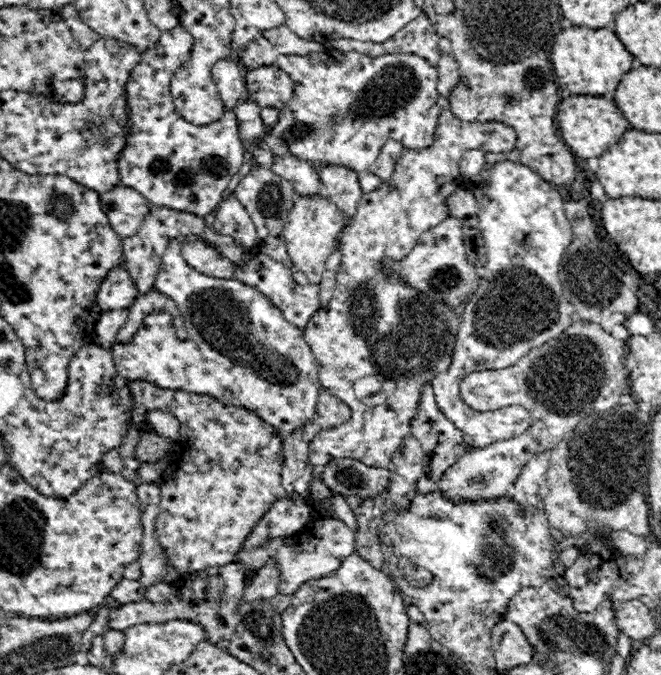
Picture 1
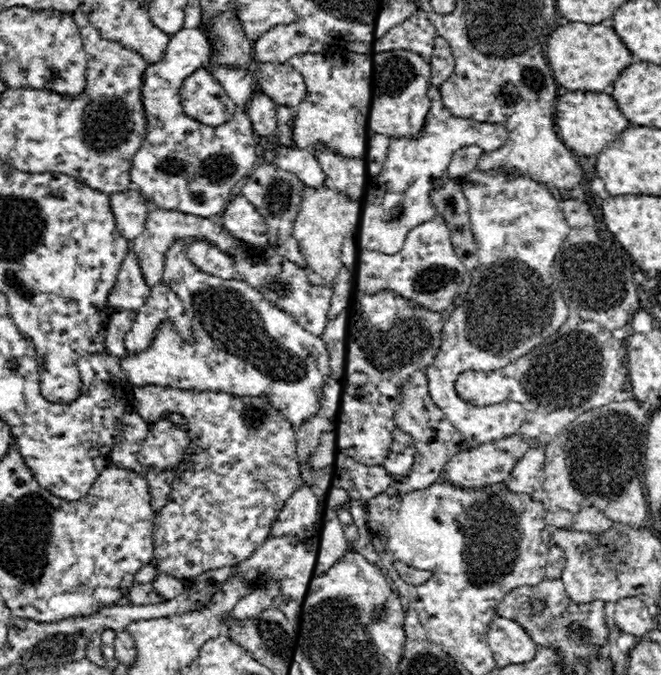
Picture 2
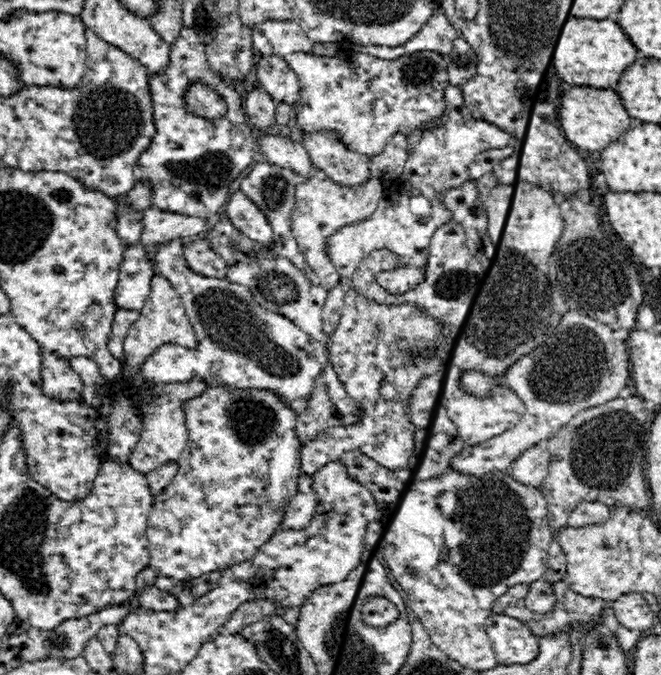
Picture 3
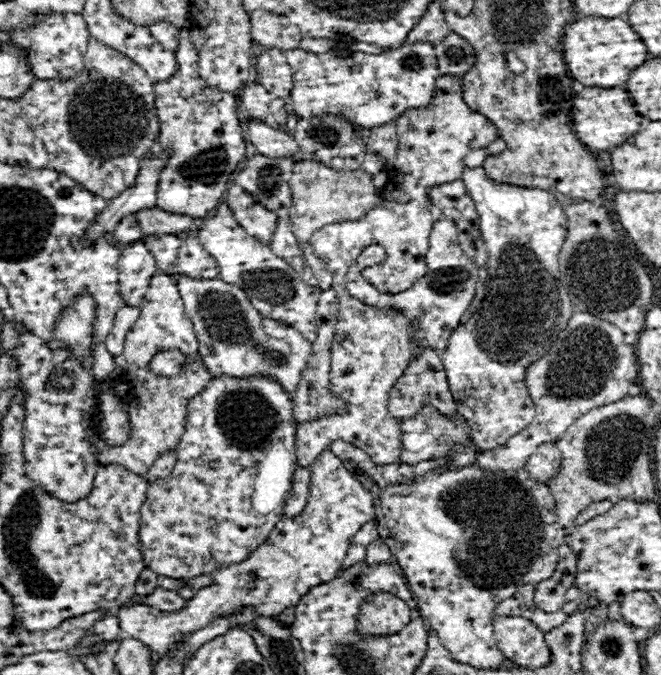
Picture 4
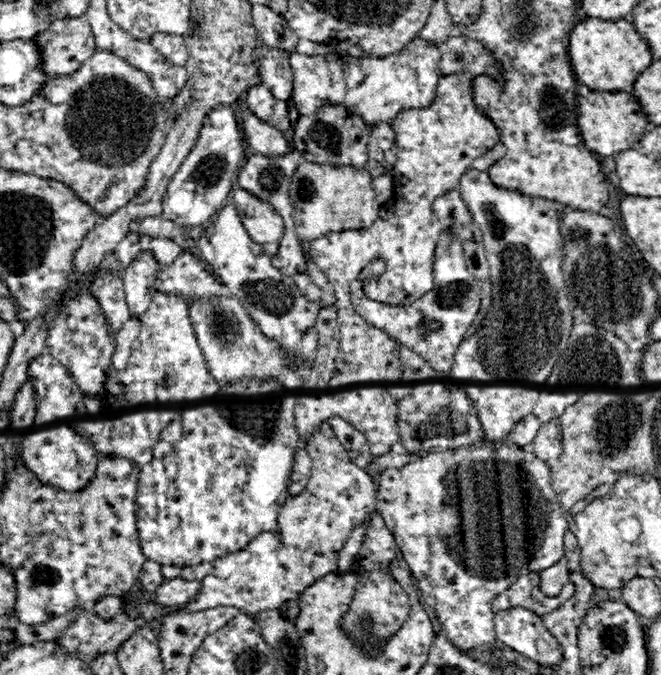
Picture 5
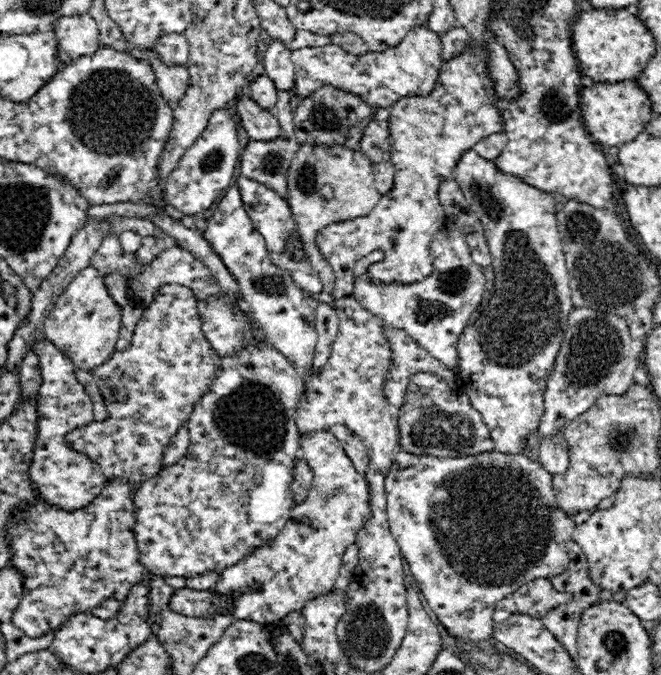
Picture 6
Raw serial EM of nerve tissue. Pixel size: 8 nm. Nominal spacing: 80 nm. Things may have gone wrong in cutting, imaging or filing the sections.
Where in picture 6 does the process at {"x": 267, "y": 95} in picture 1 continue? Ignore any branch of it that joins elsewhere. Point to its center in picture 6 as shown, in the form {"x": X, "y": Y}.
{"x": 278, "y": 62}

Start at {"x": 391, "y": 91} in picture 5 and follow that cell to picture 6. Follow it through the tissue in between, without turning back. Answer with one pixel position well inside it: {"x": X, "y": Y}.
{"x": 412, "y": 69}

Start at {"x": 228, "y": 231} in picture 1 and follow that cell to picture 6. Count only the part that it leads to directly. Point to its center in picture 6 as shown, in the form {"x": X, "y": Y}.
{"x": 270, "y": 212}

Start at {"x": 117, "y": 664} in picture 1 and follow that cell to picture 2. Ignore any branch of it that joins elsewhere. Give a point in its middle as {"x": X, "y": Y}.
{"x": 301, "y": 560}

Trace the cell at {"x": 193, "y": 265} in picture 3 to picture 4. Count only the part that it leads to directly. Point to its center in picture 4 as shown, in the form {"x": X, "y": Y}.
{"x": 192, "y": 261}

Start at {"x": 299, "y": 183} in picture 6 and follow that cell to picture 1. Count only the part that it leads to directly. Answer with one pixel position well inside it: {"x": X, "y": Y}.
{"x": 311, "y": 234}

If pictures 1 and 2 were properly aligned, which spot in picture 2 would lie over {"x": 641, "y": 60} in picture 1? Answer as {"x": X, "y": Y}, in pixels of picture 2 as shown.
{"x": 635, "y": 59}

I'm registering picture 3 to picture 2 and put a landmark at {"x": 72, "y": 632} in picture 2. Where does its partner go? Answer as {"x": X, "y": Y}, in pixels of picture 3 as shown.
{"x": 69, "y": 632}

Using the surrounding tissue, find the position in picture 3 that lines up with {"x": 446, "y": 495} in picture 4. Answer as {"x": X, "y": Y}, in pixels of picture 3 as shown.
{"x": 434, "y": 491}

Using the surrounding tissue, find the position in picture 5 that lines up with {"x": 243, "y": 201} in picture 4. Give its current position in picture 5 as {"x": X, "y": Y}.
{"x": 244, "y": 208}

